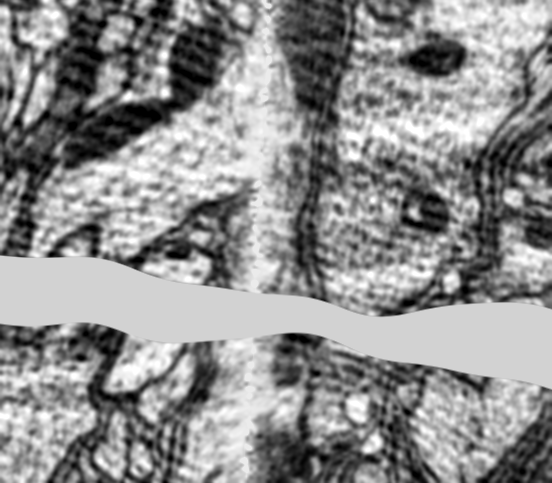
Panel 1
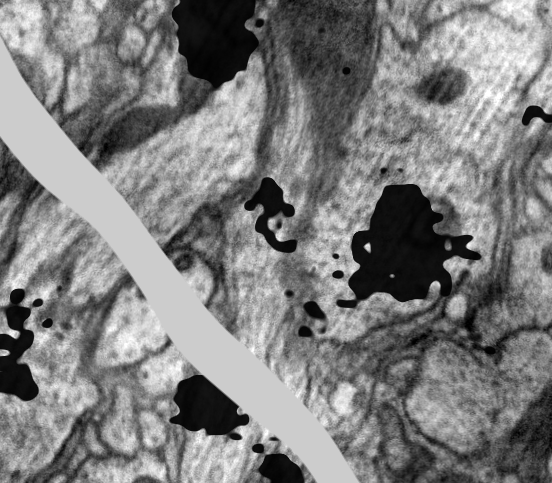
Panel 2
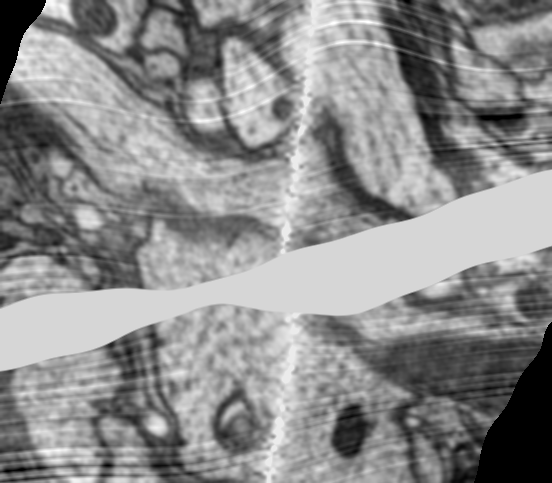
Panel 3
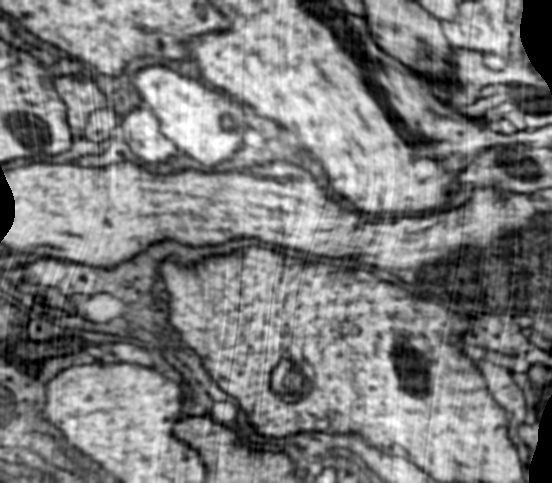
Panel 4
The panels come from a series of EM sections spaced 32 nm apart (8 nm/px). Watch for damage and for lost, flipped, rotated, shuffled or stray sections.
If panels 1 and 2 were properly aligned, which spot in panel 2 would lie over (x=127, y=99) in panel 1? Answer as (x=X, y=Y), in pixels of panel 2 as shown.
(x=145, y=102)

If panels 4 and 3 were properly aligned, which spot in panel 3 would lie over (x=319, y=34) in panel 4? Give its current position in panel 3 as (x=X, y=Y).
(x=389, y=53)

